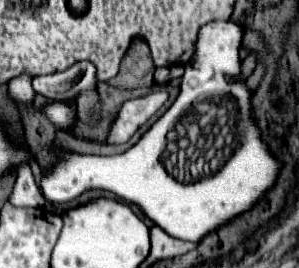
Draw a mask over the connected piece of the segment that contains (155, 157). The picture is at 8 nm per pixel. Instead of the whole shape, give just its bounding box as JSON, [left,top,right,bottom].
[40,21,282,242]

